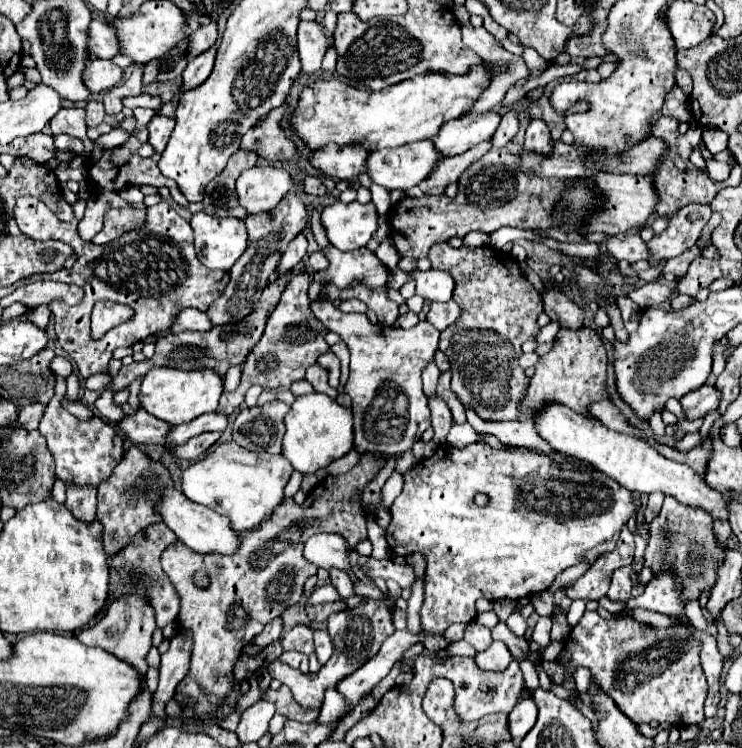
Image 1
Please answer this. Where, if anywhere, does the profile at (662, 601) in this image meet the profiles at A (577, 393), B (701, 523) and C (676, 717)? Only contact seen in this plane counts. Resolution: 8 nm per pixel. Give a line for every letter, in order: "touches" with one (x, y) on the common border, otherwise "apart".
A: apart
B: touches (675, 577)
C: touches (680, 621)

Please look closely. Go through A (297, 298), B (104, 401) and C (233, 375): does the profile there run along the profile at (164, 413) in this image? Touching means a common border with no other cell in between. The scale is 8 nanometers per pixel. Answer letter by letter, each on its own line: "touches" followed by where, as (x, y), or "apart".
A: touches (219, 400)
B: apart
C: touches (222, 384)

